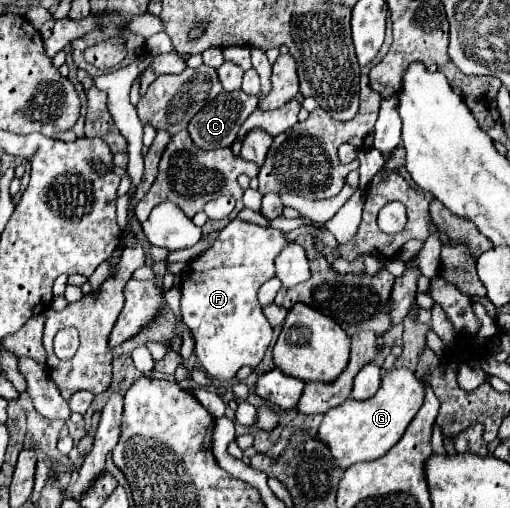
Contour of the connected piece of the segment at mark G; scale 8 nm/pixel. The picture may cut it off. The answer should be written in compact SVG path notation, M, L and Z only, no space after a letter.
M393 369L383 375L383 383L377 395L365 401L347 399L343 405L325 413L323 423L317 429L319 441L323 441L335 459L335 465L347 469L359 461L375 461L383 457L405 433L407 425L415 417L423 403L423 383L409 369Z

